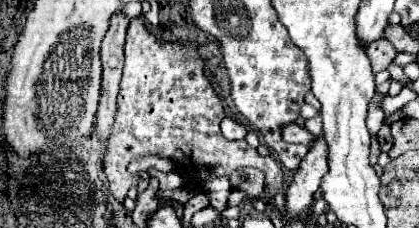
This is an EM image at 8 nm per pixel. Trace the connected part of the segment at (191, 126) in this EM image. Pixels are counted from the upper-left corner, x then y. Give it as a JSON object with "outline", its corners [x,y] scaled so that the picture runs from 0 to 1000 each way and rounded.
{"outline":[[[337,70],[313,88],[303,123],[279,500],[246,702],[260,833],[282,882],[294,886],[308,829],[332,807],[332,772],[313,772],[303,719],[322,684],[351,675],[413,693],[437,746],[446,746],[446,772],[470,798],[513,772],[547,776],[573,728],[613,728],[637,763],[637,851],[675,825],[675,746],[647,684],[618,684],[585,614],[551,623],[527,588],[523,535],[537,518],[537,474],[484,298],[489,281],[461,211],[375,175],[351,140]]]}

